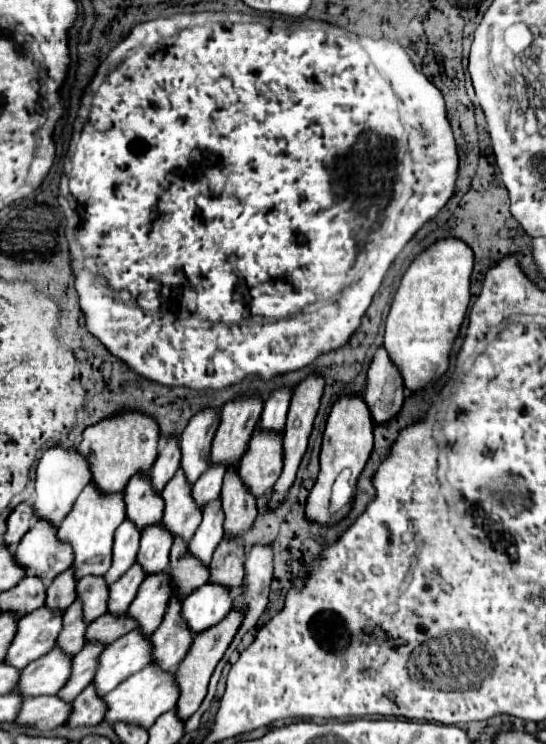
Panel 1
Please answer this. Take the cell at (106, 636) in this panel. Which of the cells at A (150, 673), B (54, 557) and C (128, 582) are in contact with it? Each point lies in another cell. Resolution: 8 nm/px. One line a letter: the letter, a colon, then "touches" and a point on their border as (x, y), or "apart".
A: apart
B: apart
C: touches (115, 614)

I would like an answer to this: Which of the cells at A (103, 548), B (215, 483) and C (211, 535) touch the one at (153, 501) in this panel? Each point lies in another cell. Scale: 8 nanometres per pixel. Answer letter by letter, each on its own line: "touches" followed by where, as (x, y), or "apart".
A: touches (124, 505)
B: apart
C: apart

